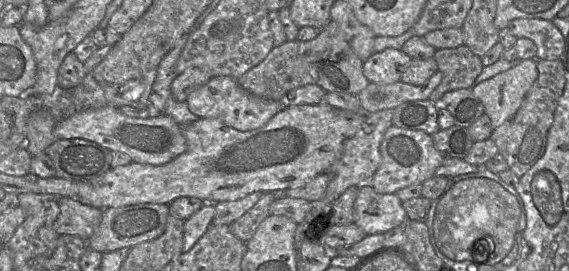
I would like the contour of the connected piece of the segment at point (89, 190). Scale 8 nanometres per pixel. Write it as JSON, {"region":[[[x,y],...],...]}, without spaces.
{"region":[[[325,101],[319,104],[303,104],[297,106],[290,106],[286,107],[284,110],[274,115],[270,119],[270,121],[263,127],[250,131],[236,130],[216,118],[198,119],[194,122],[182,126],[182,133],[186,139],[187,148],[185,152],[178,155],[170,162],[163,165],[151,165],[145,163],[136,163],[132,161],[131,163],[124,166],[119,166],[113,169],[110,168],[108,171],[106,171],[105,173],[103,173],[95,179],[88,181],[78,181],[78,195],[76,198],[85,205],[105,210],[108,208],[123,207],[142,203],[169,205],[172,201],[179,197],[195,197],[203,200],[204,202],[218,203],[224,201],[235,201],[257,191],[273,192],[276,190],[297,188],[303,185],[304,183],[308,182],[312,178],[316,177],[317,175],[328,171],[331,165],[340,157],[341,152],[343,150],[343,144],[346,138],[344,134],[341,132],[340,120],[338,119],[338,115],[336,115],[336,110],[342,109],[334,108],[327,104]]]}

